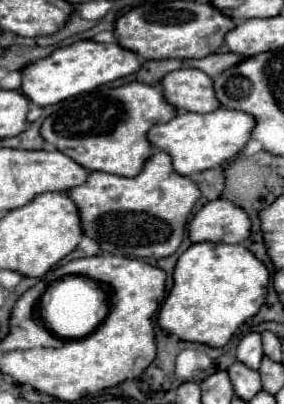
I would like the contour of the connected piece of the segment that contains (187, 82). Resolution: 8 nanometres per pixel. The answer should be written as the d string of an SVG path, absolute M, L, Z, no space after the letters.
M182 68L170 71L162 81L162 95L176 111L194 111L194 113L210 113L220 107L212 79L194 68Z

